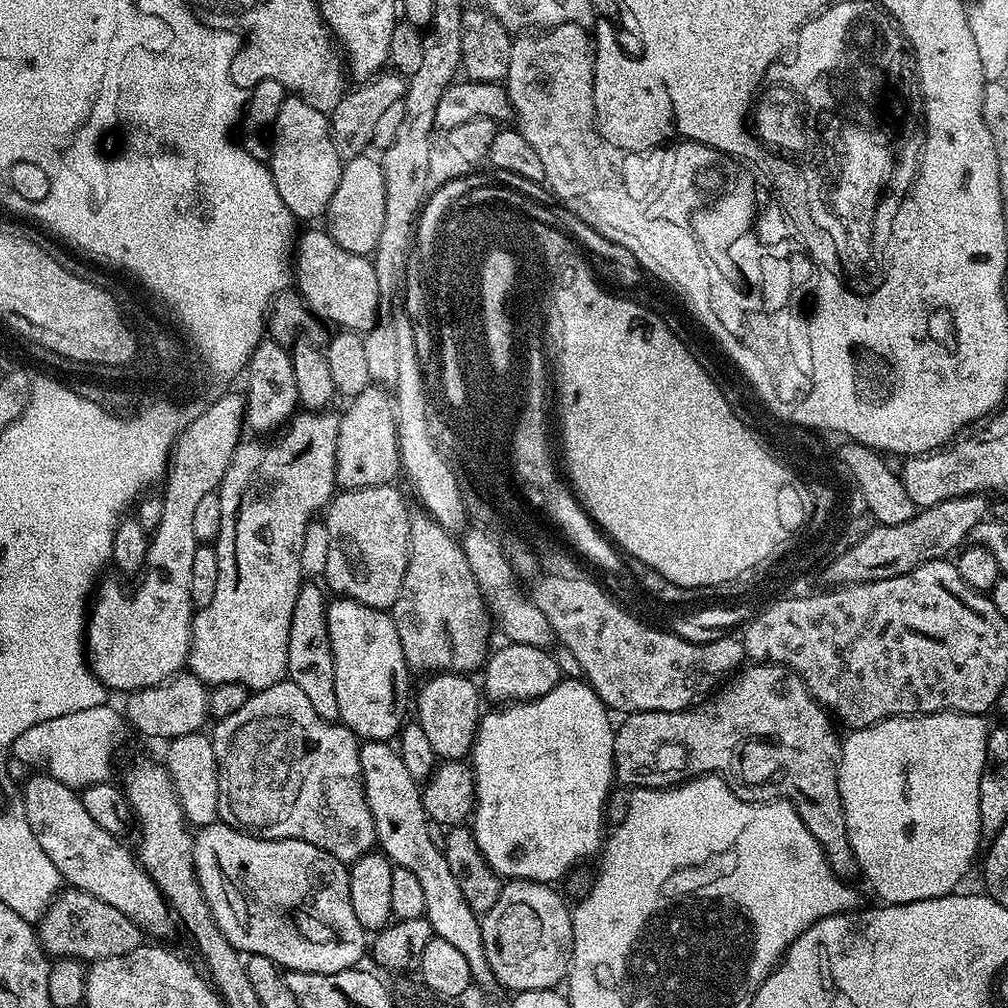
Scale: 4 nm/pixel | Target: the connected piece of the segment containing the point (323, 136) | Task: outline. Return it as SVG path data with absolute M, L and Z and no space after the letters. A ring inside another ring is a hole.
M285 95L282 110L278 110L278 118L272 125L270 152L271 148L270 167L274 186L278 186L278 195L282 198L282 202L286 202L286 210L290 210L290 214L294 214L300 222L316 220L319 216L321 219L328 211L330 198L334 198L334 190L338 190L338 182L344 169L338 150L332 141L329 117L325 113L314 110L314 106L310 106L310 102L306 102L301 96Z

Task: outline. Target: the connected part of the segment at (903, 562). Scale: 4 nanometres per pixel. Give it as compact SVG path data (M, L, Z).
M977 494L938 502L934 506L917 511L916 516L910 518L910 522L898 522L898 526L876 524L863 533L862 542L856 543L855 549L852 549L848 556L827 564L827 583L832 586L843 586L894 578L931 560L951 557L969 539L974 526L981 524L989 512L989 497Z

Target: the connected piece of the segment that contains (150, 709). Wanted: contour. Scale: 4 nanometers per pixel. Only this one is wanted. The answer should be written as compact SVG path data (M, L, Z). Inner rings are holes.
M180 674L166 684L155 684L131 693L127 697L128 705L122 712L127 723L137 728L144 736L153 736L156 740L168 742L179 735L200 732L203 724L210 720L208 711L209 685L202 683L197 676Z

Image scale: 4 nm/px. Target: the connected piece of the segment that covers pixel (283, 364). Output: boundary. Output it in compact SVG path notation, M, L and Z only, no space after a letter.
M261 339L259 346L252 351L248 359L247 376L248 392L246 391L244 402L245 425L249 429L253 428L256 431L253 433L256 434L272 434L283 429L296 415L300 404L298 386L294 382L294 362L291 351L272 339Z

